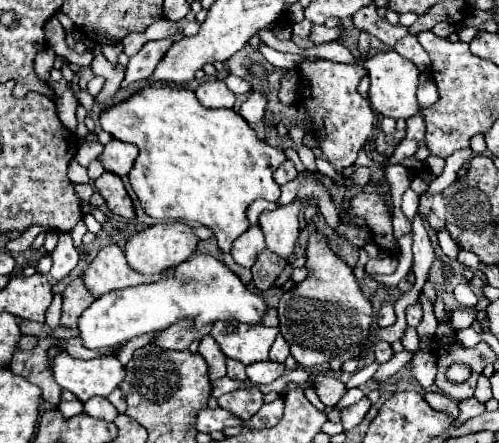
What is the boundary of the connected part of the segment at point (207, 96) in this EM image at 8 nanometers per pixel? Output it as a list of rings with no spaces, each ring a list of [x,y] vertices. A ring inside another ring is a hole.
[[[224,80],[202,82],[196,88],[196,98],[206,108],[232,108],[236,102],[236,94],[232,90],[228,90]]]

